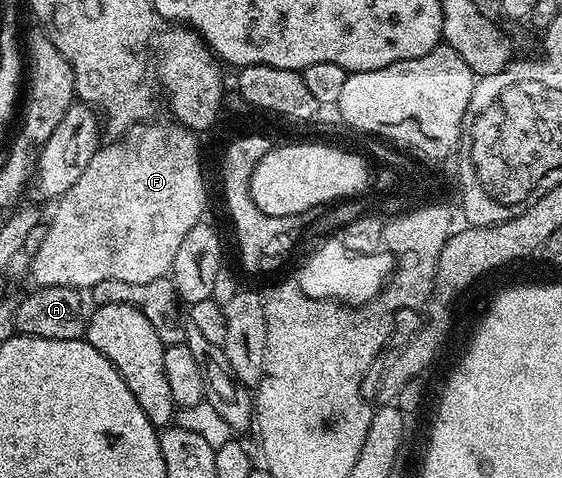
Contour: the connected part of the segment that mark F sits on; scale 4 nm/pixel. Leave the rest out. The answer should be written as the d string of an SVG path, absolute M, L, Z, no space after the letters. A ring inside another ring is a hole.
M148 120L131 126L118 140L100 145L89 160L89 168L81 172L81 180L54 203L51 222L46 223L47 235L41 248L30 255L31 278L36 287L71 286L80 292L101 284L101 280L125 280L125 284L149 284L149 280L166 278L177 257L177 248L189 228L204 217L207 186L203 183L203 162L199 159L199 142L186 126L166 126Z

